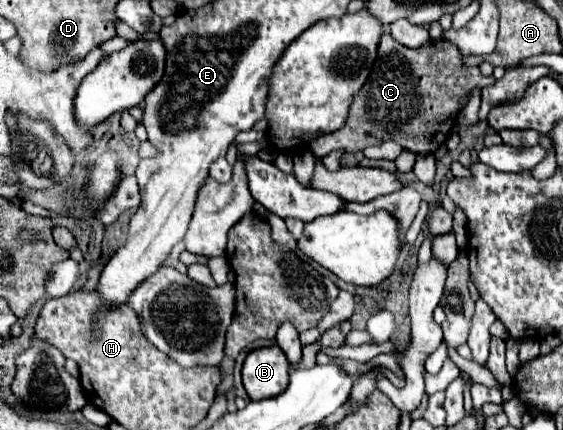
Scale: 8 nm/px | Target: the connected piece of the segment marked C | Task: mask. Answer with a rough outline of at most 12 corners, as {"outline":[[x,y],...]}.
{"outline":[[388,32],[338,132],[310,150],[386,140],[436,152],[458,100],[494,78],[460,50]]}

